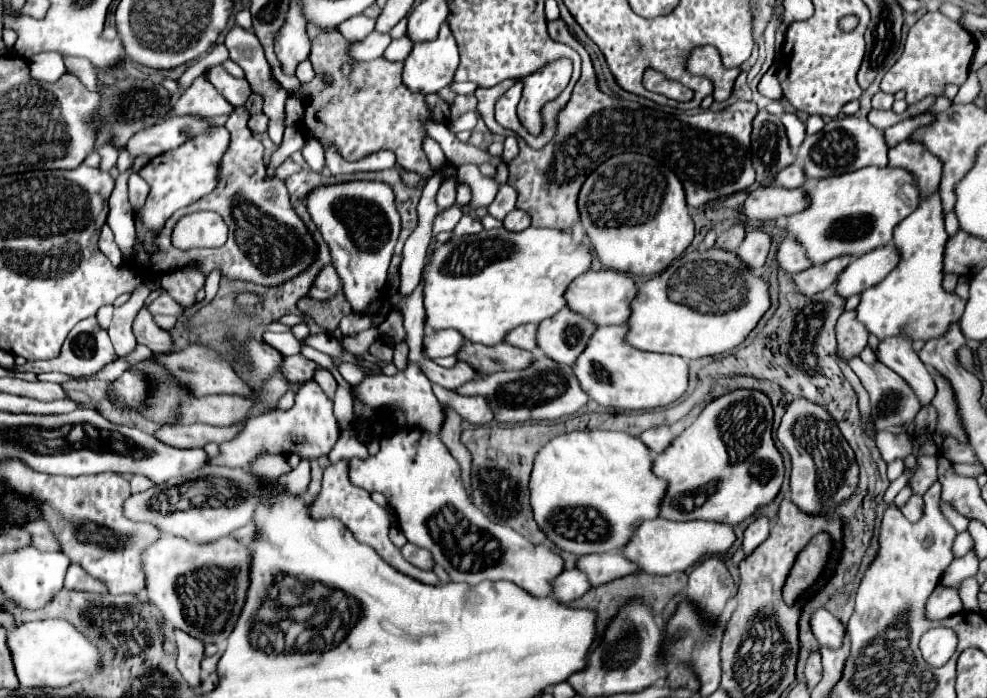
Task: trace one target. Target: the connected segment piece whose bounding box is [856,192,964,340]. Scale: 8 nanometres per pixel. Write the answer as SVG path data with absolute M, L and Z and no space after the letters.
M934 192L918 204L916 212L902 220L894 230L894 244L900 250L900 264L876 286L862 292L860 306L856 308L858 320L876 334L880 340L906 332L914 340L930 340L946 332L952 320L962 318L964 300L948 294L942 288L942 248L948 240L944 230L944 214L940 194Z

